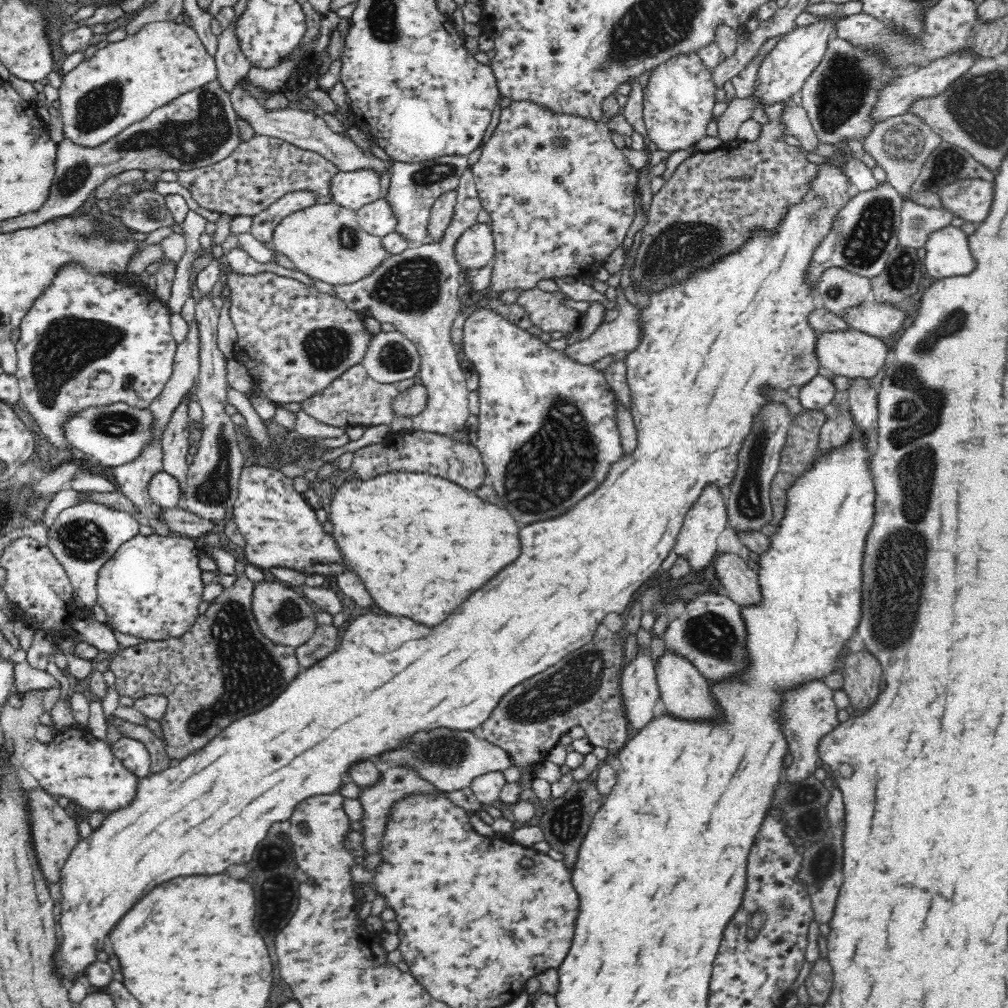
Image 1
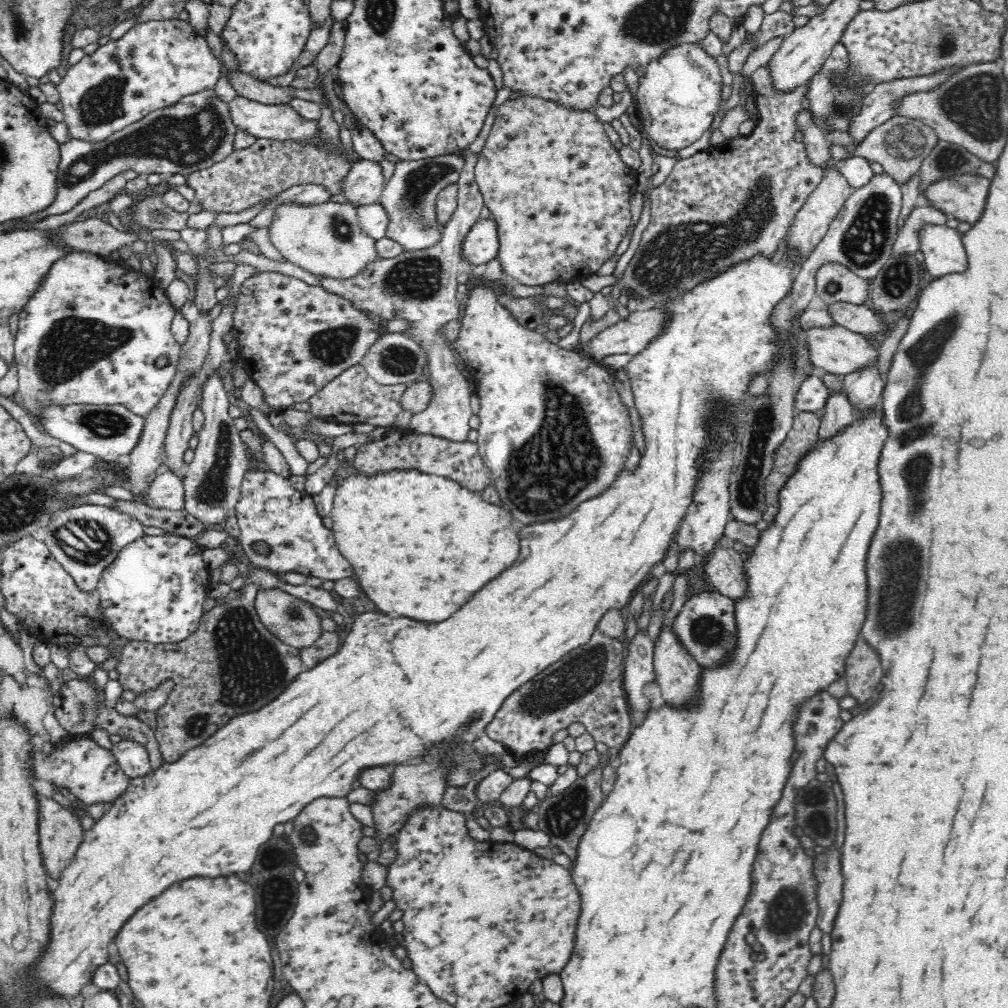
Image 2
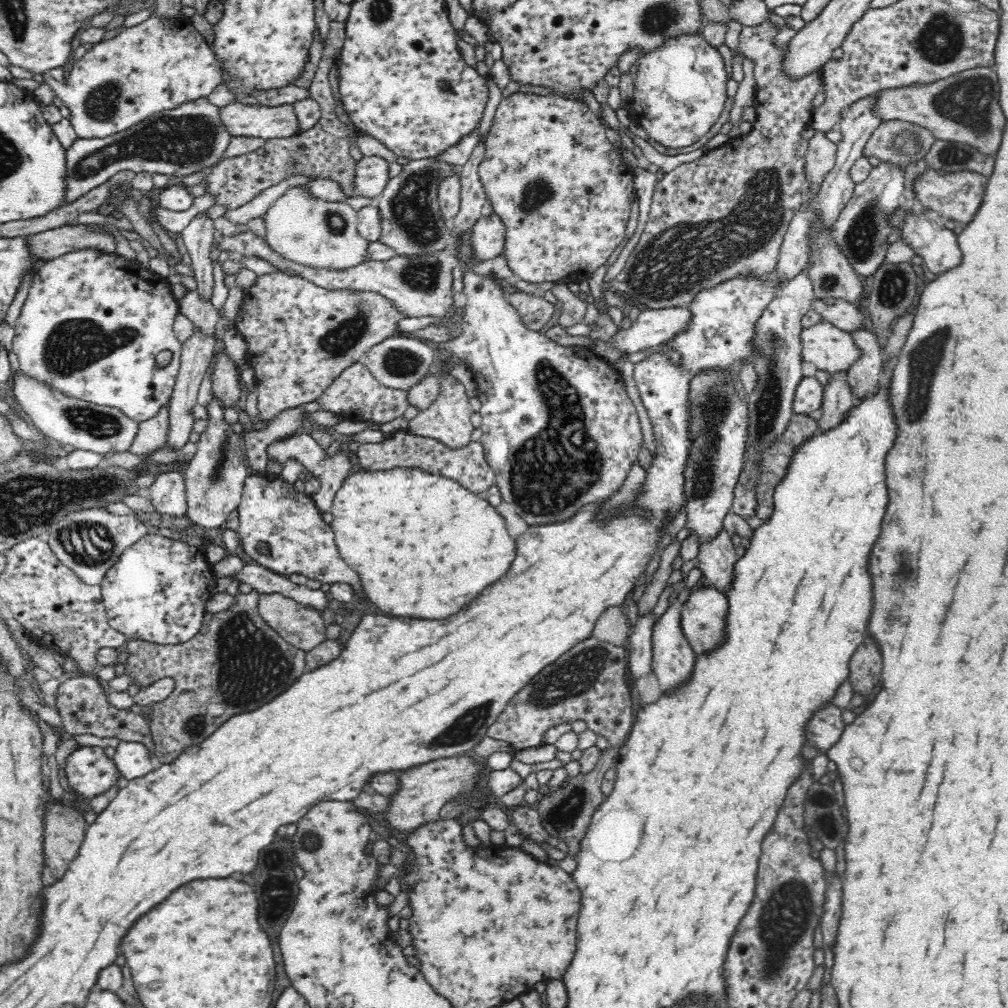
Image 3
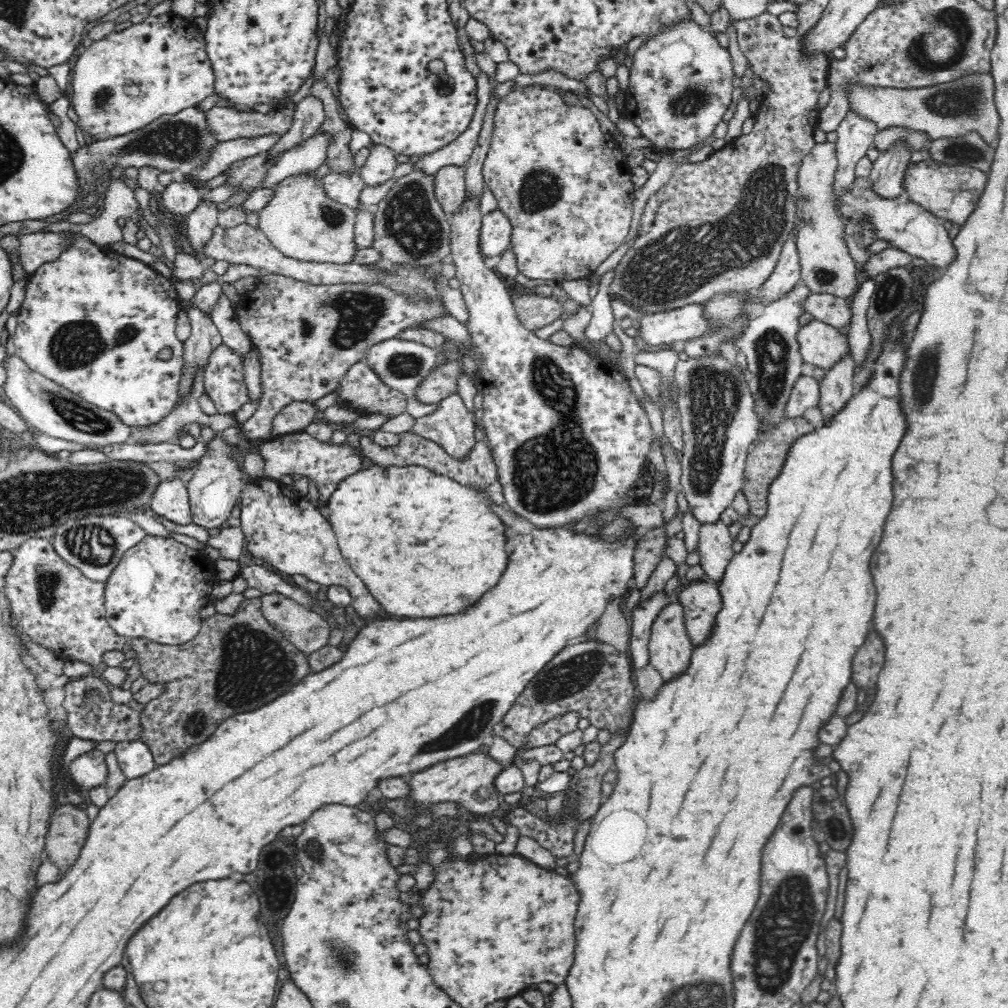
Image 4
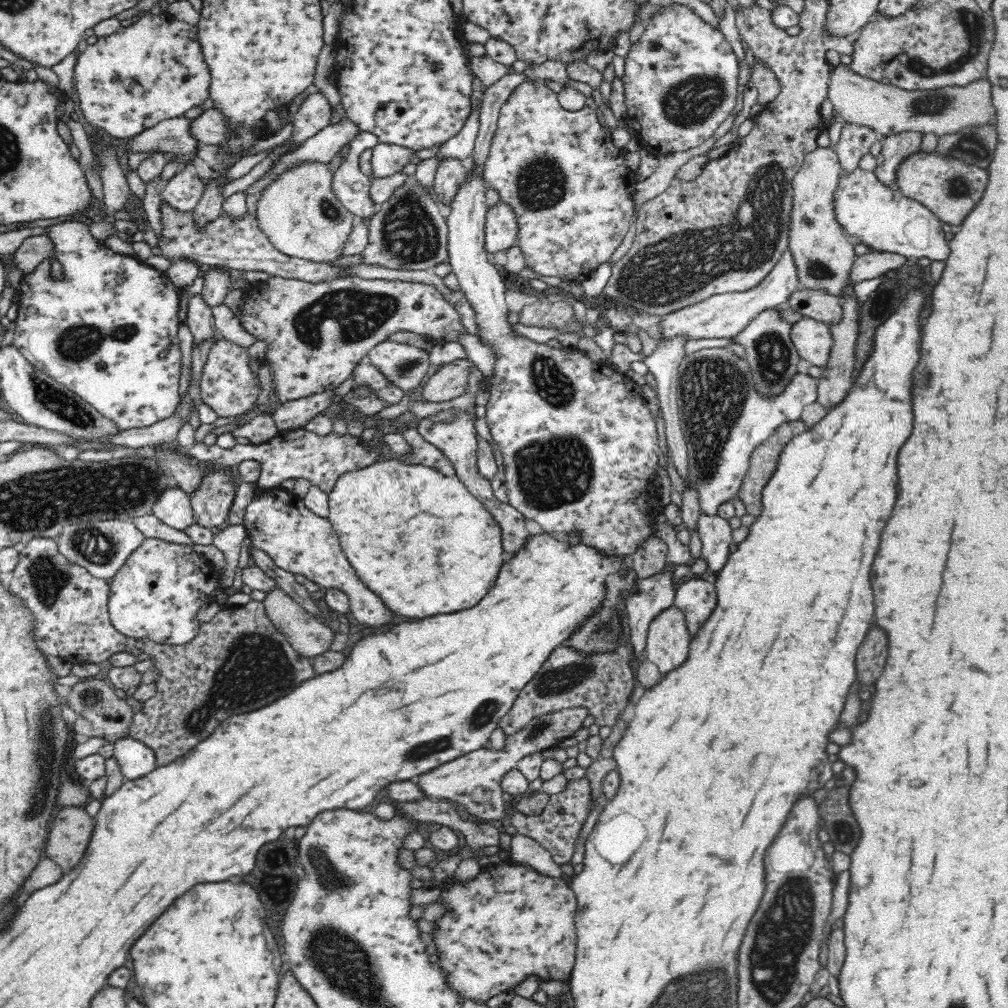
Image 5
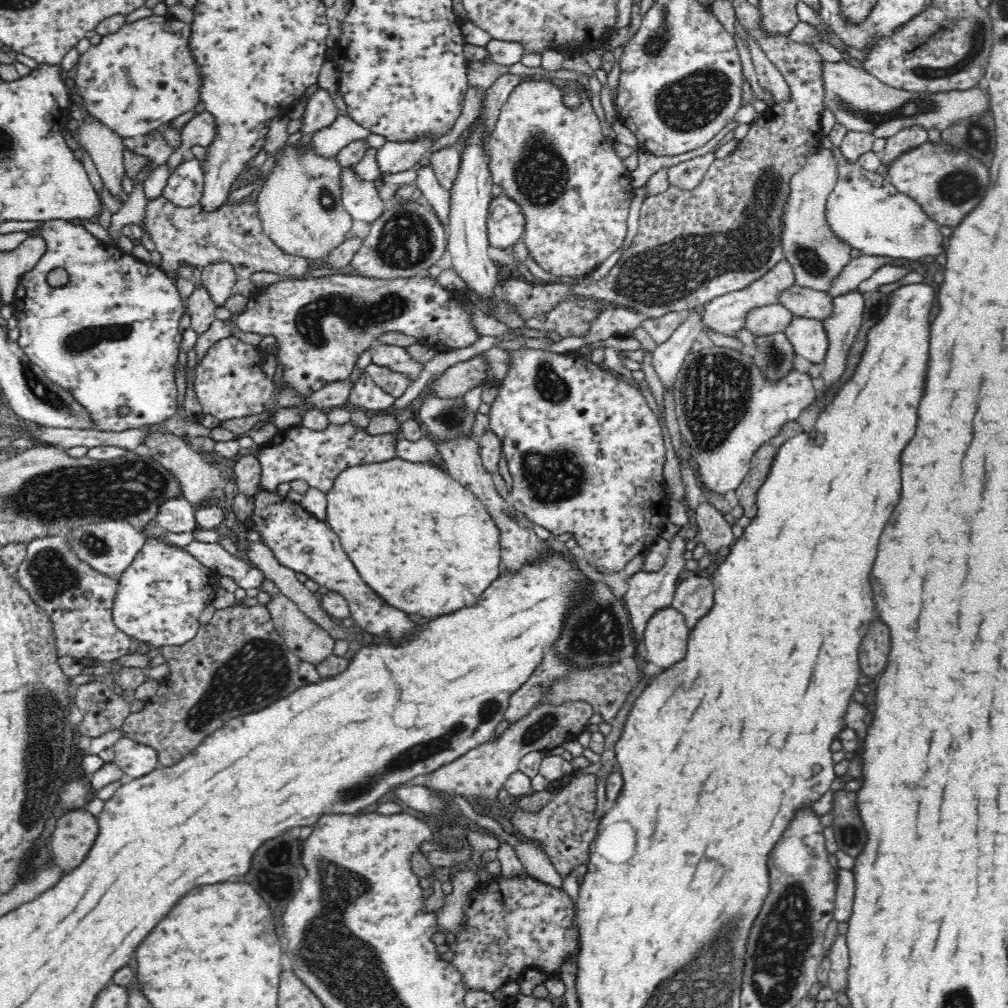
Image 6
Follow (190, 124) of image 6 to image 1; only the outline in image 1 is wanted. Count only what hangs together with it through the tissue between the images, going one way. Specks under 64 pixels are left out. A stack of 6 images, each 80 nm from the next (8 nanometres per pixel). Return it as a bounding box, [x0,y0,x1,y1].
[230,79,392,178]

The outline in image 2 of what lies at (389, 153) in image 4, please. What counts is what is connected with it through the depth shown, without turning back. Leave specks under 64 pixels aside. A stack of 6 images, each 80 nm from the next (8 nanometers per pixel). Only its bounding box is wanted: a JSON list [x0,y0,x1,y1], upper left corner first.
[342,160,386,206]

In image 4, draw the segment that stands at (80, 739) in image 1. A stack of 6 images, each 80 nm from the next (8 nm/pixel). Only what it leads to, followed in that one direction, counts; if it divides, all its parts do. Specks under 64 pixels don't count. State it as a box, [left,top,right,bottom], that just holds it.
[69,749,107,790]

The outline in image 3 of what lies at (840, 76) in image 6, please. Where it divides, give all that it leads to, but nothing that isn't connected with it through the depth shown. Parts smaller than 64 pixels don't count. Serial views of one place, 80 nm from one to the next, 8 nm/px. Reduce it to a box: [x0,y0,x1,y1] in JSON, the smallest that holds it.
[870,68,1004,154]

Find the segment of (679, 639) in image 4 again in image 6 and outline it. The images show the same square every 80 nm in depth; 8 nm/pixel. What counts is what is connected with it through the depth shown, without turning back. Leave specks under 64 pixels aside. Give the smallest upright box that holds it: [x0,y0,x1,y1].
[641,607,689,669]

